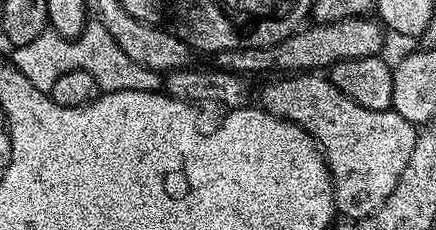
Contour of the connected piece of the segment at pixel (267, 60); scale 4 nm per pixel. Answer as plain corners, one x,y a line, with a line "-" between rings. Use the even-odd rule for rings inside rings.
354,16
345,18
341,22
329,22
328,24
312,23
308,26
300,27
289,38
277,42
273,46
264,48
230,48
224,52
216,52
213,56
214,67
221,69
222,72
237,72
248,74
247,72
275,72
271,74
311,74
316,70
330,69
331,65
348,60
349,58
369,58
370,56
380,55
383,48
383,35
385,29
378,19
368,18
367,16

